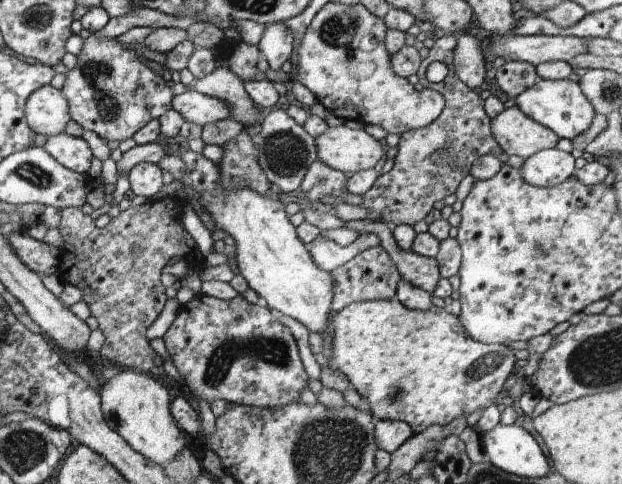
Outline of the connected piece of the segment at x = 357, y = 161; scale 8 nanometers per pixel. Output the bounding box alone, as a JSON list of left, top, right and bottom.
[315,124,383,174]

